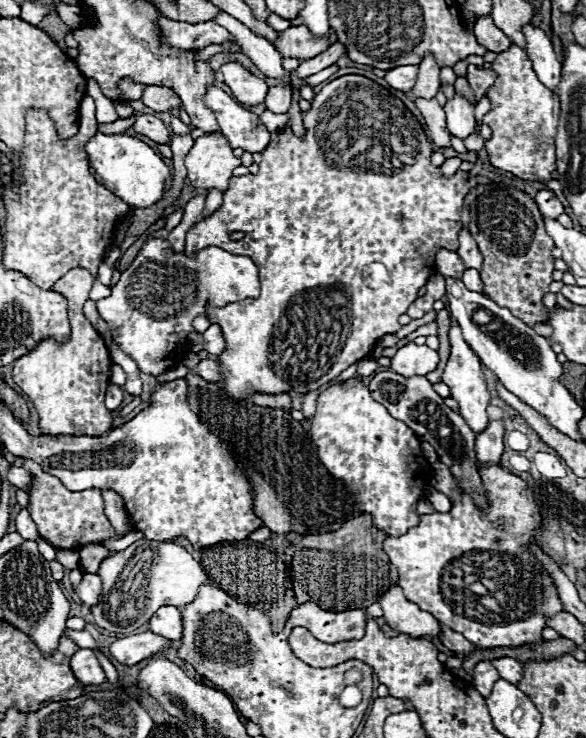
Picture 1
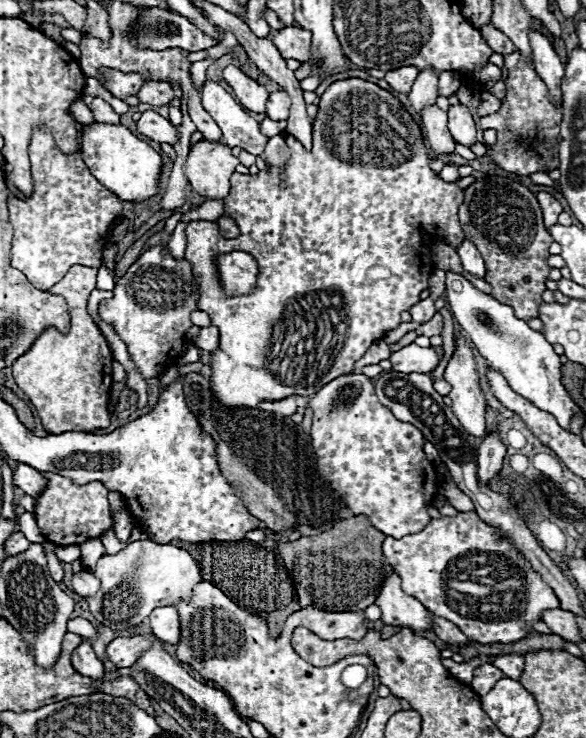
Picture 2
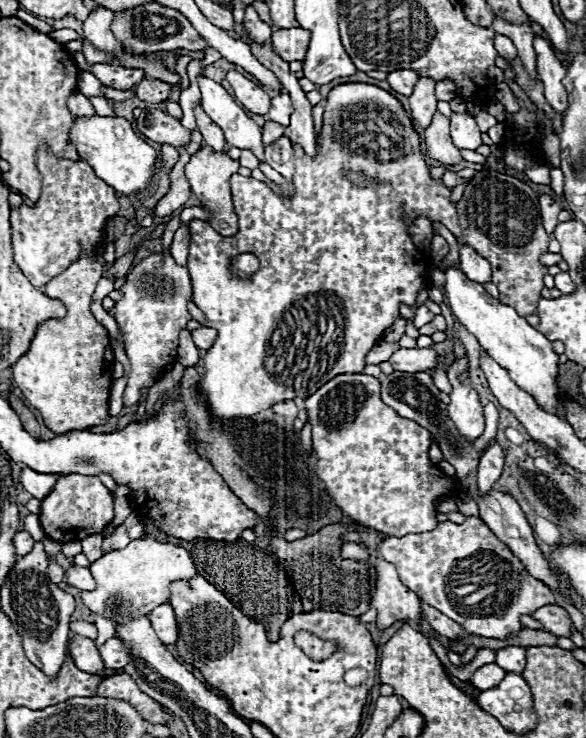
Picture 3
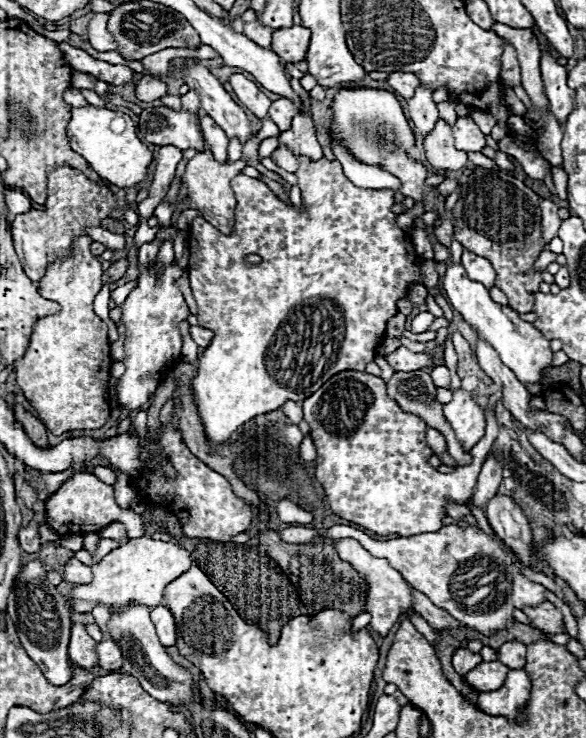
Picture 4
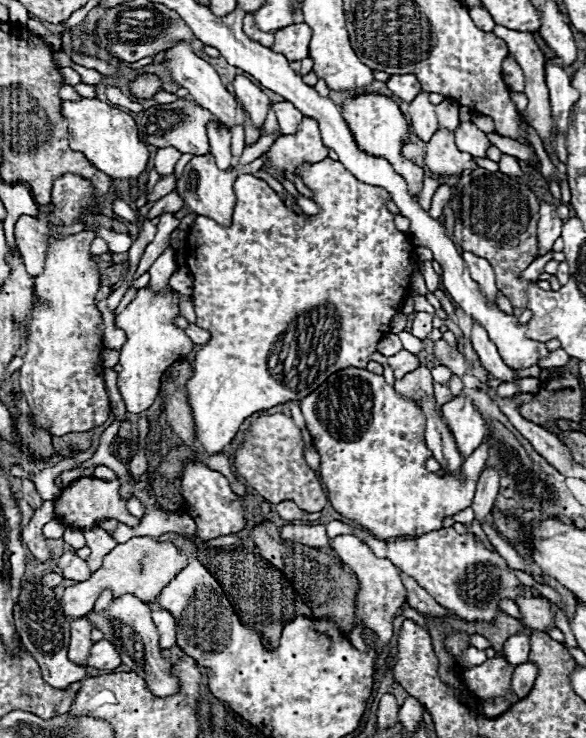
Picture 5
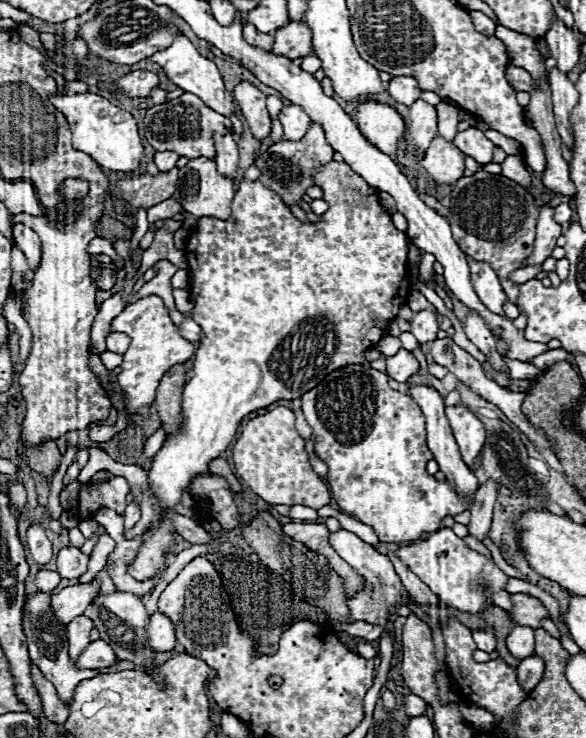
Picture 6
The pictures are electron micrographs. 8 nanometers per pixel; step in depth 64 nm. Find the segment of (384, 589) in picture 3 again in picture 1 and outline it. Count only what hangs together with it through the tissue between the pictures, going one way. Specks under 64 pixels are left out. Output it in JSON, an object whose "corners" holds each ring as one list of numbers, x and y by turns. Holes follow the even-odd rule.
{"corners":[[398,584,382,596,380,606,384,610,386,624,396,632,410,634,412,638,438,636,438,632,440,632,438,620,434,620,434,616,430,616,428,612,422,612,418,608,418,604,406,600,406,596,402,594,402,588,398,588]]}

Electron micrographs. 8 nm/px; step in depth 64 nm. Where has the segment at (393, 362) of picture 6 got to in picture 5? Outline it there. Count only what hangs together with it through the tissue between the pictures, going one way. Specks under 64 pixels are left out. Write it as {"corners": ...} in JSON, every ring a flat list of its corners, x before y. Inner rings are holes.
{"corners":[[400,350,398,354,388,358,388,364,394,370,394,376,398,378,398,376,406,376,406,372,414,372,414,368,420,366,420,360,418,360,418,356,410,354,408,350]]}

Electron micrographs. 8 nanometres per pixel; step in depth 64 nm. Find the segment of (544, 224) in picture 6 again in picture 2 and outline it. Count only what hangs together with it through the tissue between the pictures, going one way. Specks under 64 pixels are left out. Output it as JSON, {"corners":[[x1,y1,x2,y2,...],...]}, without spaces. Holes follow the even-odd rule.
{"corners":[[538,192,538,202,540,202,542,214,544,214,544,224,546,224,546,228,554,226,556,220,558,220,558,214,562,212,560,202,558,202,552,194,548,194,548,192]]}

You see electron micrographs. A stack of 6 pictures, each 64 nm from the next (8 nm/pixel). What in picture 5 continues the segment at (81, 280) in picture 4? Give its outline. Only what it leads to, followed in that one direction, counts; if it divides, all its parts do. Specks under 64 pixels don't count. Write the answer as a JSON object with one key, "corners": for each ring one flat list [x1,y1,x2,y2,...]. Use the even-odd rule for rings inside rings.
{"corners":[[82,230,68,238,46,238,46,262,44,272,34,284,34,308,28,320,28,352,20,368,20,388,30,406,30,422,36,428,48,430,52,436,64,436,68,432,86,432,106,422,110,414,110,400,104,388,102,374,102,318,94,304,94,296,100,288,100,270,88,252,94,232]]}

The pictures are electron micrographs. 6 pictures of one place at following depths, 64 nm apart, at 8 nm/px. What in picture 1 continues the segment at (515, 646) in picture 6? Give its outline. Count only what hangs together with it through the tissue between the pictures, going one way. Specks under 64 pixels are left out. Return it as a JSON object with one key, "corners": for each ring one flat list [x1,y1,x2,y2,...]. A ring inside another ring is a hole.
{"corners":[[498,658,492,662,496,666,496,670,500,672,500,678,512,682,512,684,518,684,522,674,524,674,524,668,522,668,522,662,514,660,514,658]]}

